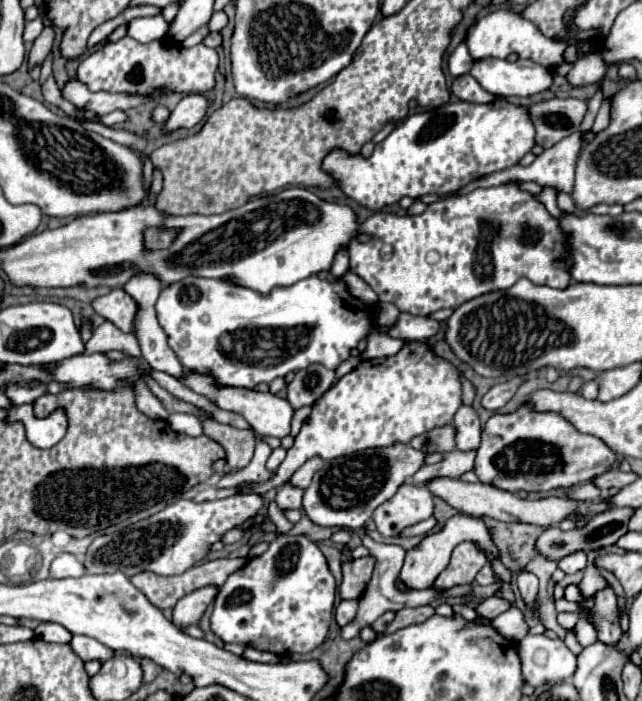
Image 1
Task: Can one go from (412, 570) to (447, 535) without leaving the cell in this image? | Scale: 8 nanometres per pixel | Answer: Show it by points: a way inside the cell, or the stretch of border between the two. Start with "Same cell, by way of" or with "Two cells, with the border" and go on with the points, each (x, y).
Same cell, by way of (429, 543)

